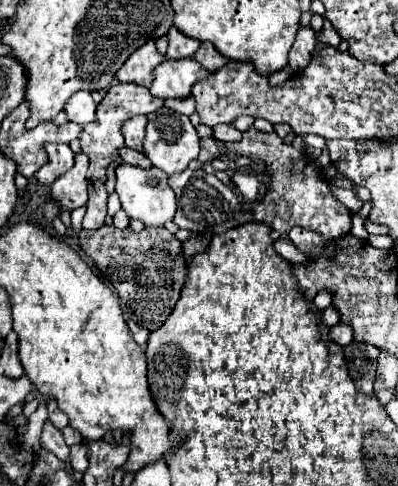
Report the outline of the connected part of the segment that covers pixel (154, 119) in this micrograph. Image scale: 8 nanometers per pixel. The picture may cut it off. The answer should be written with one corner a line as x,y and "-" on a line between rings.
164,105
158,109
158,113
148,115
148,131
146,131
146,147
144,155
152,161
154,167
162,169
166,175
172,175
176,171
182,171
188,167
192,159
196,159
200,153
200,137
196,127
190,123
190,117
170,113
170,109

